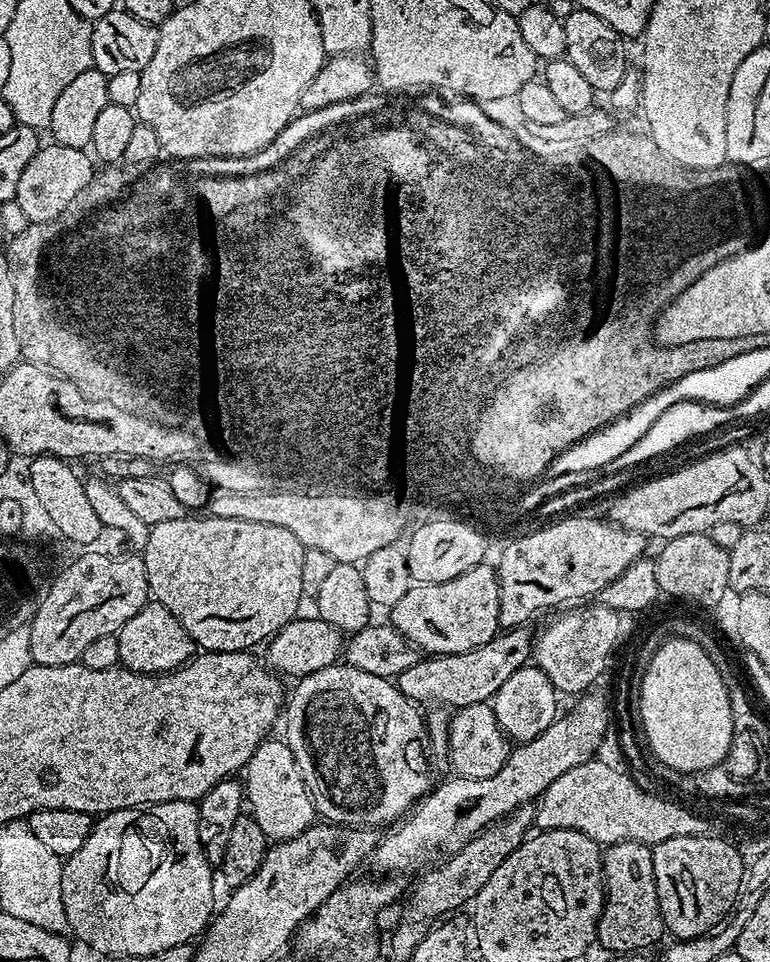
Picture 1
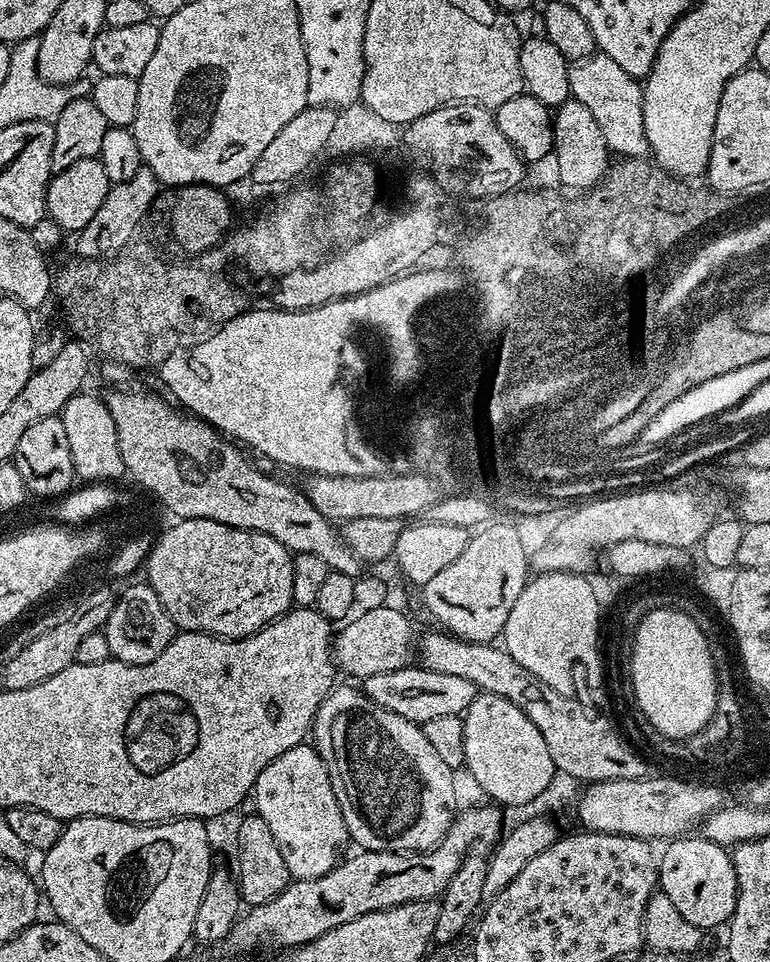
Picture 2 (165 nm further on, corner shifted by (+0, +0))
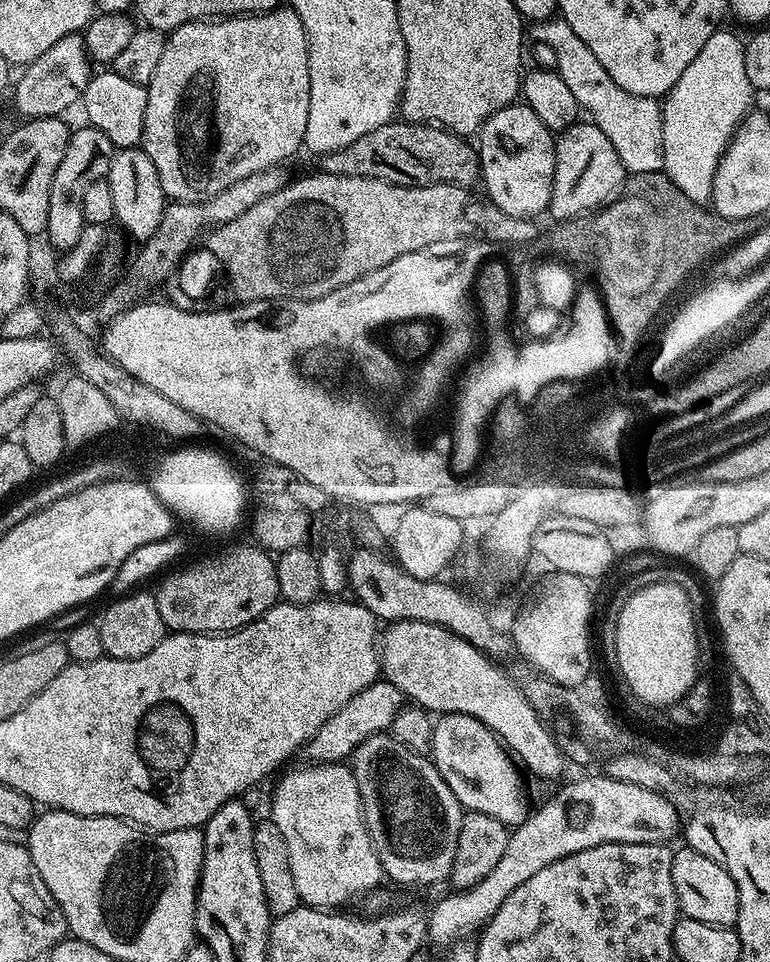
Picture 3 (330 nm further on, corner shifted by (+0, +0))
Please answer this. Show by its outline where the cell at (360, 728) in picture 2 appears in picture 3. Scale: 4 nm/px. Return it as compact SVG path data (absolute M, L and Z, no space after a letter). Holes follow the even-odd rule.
M390 734L366 738L350 757L352 774L358 784L360 805L364 811L364 824L372 845L384 868L385 877L396 884L440 884L449 879L454 866L458 834L464 821L465 809L446 786L442 774L433 766L427 755L410 751Z

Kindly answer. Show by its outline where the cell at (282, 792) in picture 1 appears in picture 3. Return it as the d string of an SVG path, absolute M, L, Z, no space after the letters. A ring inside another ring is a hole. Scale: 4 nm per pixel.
M319 762L305 763L305 768L296 768L293 772L288 772L276 784L276 789L272 792L272 812L270 818L278 826L282 833L282 838L286 838L286 851L290 853L290 871L294 874L294 886L298 886L298 894L301 901L309 908L323 908L325 910L340 910L355 898L359 892L363 894L371 893L381 887L380 880L385 879L384 868L380 865L380 859L376 853L375 846L368 833L368 828L364 824L364 811L360 805L360 795L358 794L358 784L352 774L352 769L347 763L337 762L335 764L322 764Z

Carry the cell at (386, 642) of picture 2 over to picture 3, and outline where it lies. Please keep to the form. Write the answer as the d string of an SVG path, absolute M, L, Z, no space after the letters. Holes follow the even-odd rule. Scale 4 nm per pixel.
M397 620L385 628L388 629L385 632L383 629L378 640L383 679L389 680L413 705L423 708L429 714L457 712L473 716L500 738L501 744L519 761L529 777L532 775L540 780L556 780L563 774L566 757L556 743L555 735L550 731L549 725L541 720L534 706L526 702L522 690L513 682L511 675L494 665L497 663L494 663L493 657L485 656L469 640L458 638L450 630L437 624Z

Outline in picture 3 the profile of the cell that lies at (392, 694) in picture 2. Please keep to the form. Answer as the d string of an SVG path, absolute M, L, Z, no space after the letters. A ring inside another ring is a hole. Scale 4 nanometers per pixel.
M383 678L376 680L366 690L354 694L354 698L350 698L350 702L342 706L342 710L330 714L330 718L322 722L320 729L313 734L306 745L307 759L322 764L347 761L363 740L387 733L392 727L393 718L399 714L405 704L406 698L389 680Z

